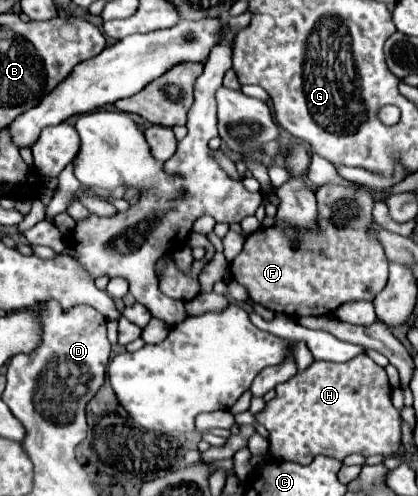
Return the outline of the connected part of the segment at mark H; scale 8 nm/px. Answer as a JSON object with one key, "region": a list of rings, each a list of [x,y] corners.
{"region":[[[366,354],[338,364],[338,362],[314,362],[308,370],[298,372],[292,380],[276,386],[276,398],[266,404],[266,410],[256,420],[270,434],[270,452],[276,460],[290,460],[298,464],[310,464],[318,454],[344,460],[348,454],[390,456],[400,446],[402,418],[390,402],[390,384],[384,368],[374,364]]]}

